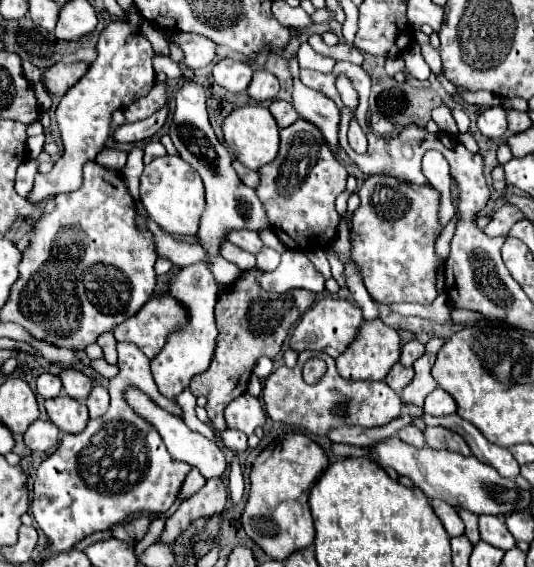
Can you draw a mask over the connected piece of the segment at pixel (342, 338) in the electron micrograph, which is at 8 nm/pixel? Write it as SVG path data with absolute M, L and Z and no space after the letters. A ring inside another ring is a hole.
M325 297L325 299L319 299L309 311L303 313L301 321L297 323L297 327L291 335L289 345L297 353L311 349L311 351L323 351L335 359L355 339L361 321L363 321L363 315L361 315L361 309L357 305L353 305L347 299L339 299L339 297Z

